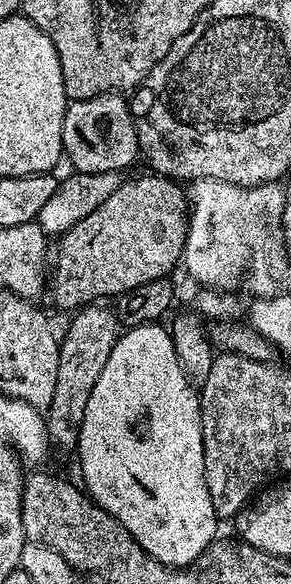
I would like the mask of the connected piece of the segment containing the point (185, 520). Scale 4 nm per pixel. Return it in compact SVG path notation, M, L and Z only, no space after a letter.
M165 325L132 326L125 332L119 333L116 344L108 356L108 364L104 364L104 372L100 372L100 380L96 380L96 388L92 388L92 396L88 400L88 412L84 416L84 424L78 433L77 454L78 462L82 465L82 478L86 481L84 483L86 493L93 498L97 506L104 508L133 536L136 544L140 544L140 548L148 552L148 556L152 556L160 564L185 568L191 565L192 560L197 560L210 547L210 543L215 541L217 534L214 533L218 530L220 519L218 513L212 508L212 496L208 496L208 484L204 480L202 399L199 391L186 377L184 368L180 368L174 339L171 338L169 329Z

